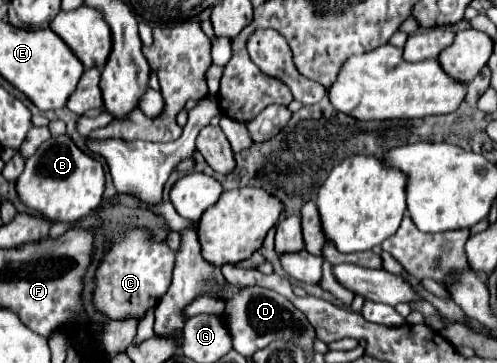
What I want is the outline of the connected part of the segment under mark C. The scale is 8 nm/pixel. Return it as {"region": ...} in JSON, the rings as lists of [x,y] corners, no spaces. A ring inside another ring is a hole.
{"region":[[[132,230],[128,236],[120,236],[108,244],[108,252],[96,274],[94,302],[98,310],[108,314],[112,320],[138,316],[154,306],[168,290],[174,268],[174,252],[166,244],[150,242],[150,236],[142,230]]]}

